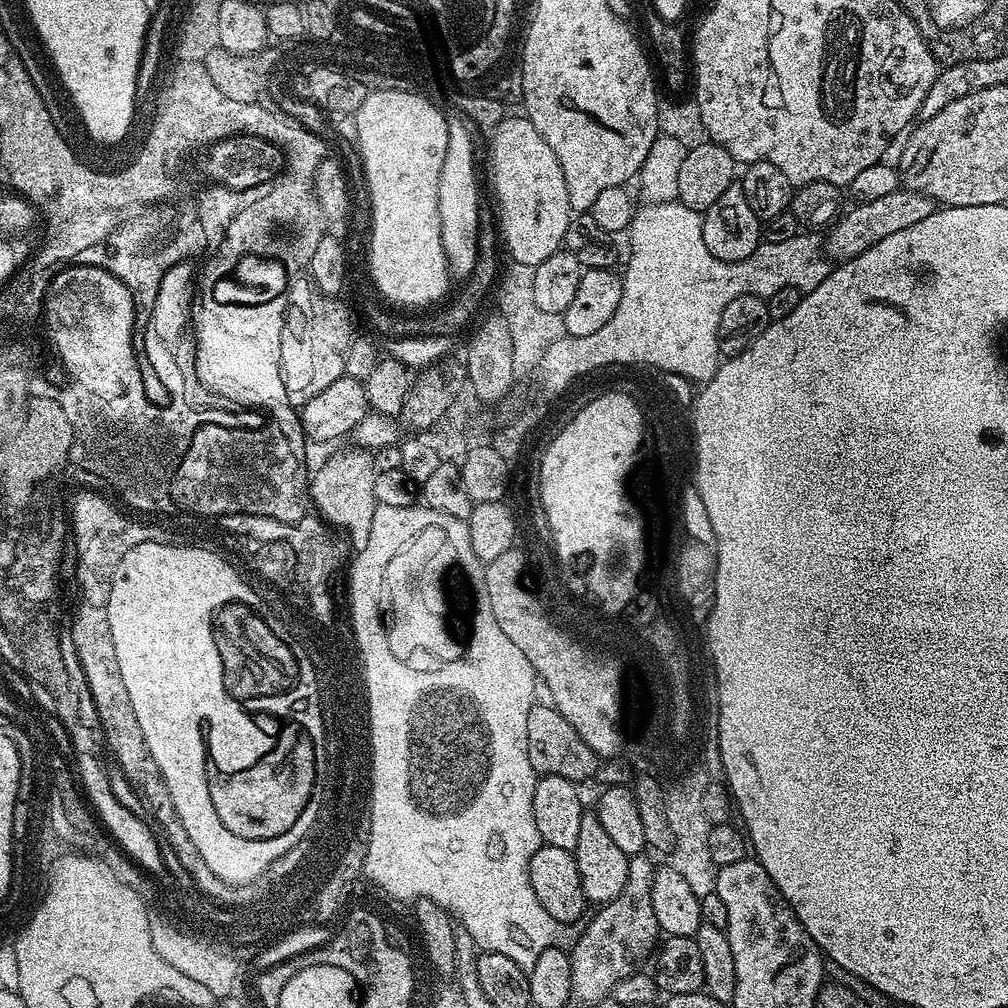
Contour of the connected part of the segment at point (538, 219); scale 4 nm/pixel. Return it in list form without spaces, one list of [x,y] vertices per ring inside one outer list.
[[[523,115],[505,118],[492,133],[490,139],[492,149],[488,152],[488,168],[492,171],[492,192],[496,195],[496,204],[500,207],[498,215],[498,232],[502,244],[508,247],[511,259],[518,264],[537,268],[550,254],[564,248],[566,226],[574,213],[570,206],[570,198],[566,194],[566,180],[562,178],[562,168],[554,158],[554,150],[546,146],[546,138],[534,130],[534,126]]]

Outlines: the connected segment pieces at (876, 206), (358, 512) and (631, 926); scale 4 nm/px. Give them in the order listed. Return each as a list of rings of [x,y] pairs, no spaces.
[[[903,186],[895,188],[890,194],[885,194],[875,202],[853,203],[851,207],[849,212],[847,209],[831,225],[827,233],[828,240],[826,236],[827,251],[840,256],[836,258],[841,261],[853,260],[858,254],[870,250],[870,246],[878,246],[882,238],[888,237],[889,234],[898,234],[898,230],[906,230],[906,226],[915,226],[917,222],[923,222],[938,210],[936,201],[930,199],[924,192],[911,192]]]
[[[348,446],[345,452],[336,452],[316,473],[310,476],[310,491],[315,511],[333,529],[341,528],[348,535],[353,549],[366,546],[370,539],[370,526],[374,523],[374,482],[370,478],[370,456],[367,451]]]
[[[641,854],[639,856],[633,856],[628,861],[628,873],[626,874],[626,886],[622,890],[622,894],[618,894],[618,898],[614,898],[609,904],[597,907],[595,909],[596,912],[592,916],[592,921],[589,922],[588,925],[584,928],[584,933],[581,934],[580,937],[576,940],[576,945],[573,948],[570,948],[570,955],[572,957],[572,1000],[575,1003],[580,1004],[596,1004],[599,1002],[603,996],[607,997],[609,993],[612,991],[612,987],[615,986],[622,978],[626,978],[627,976],[632,975],[633,972],[637,971],[641,967],[640,964],[644,959],[647,958],[648,955],[651,957],[653,955],[654,949],[657,947],[658,939],[656,940],[656,936],[659,937],[661,935],[660,927],[658,926],[658,918],[654,914],[654,902],[652,901],[652,873],[654,871],[654,863],[652,864],[652,860],[648,857],[648,854]]]

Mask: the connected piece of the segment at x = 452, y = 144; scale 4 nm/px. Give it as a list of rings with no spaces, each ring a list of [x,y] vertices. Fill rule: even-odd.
[[[447,113],[447,148],[439,174],[439,216],[443,250],[448,256],[449,277],[455,283],[463,283],[477,262],[477,234],[482,219],[478,182],[474,168],[474,146],[467,121],[457,113]]]

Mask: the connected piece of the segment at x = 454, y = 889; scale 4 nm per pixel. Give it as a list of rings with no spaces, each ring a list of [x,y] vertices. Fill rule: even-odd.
[[[464,588],[462,608],[482,610],[464,610],[464,614],[472,614],[464,616],[466,620],[442,620],[442,636],[436,636],[434,640],[422,640],[422,644],[406,656],[398,656],[394,650],[388,650],[382,626],[353,626],[358,639],[364,640],[364,636],[368,636],[368,640],[376,640],[376,644],[364,644],[364,655],[361,656],[362,660],[368,660],[368,684],[372,684],[372,722],[376,724],[375,820],[368,872],[372,873],[376,880],[380,880],[381,886],[388,885],[388,888],[393,888],[392,892],[397,893],[399,897],[421,893],[426,900],[441,904],[453,917],[459,920],[460,916],[461,922],[464,923],[461,925],[470,934],[477,949],[506,954],[506,958],[518,962],[521,970],[528,973],[534,962],[538,962],[538,954],[557,943],[558,931],[556,920],[550,918],[542,902],[538,902],[538,894],[534,894],[534,886],[530,886],[528,877],[530,858],[542,843],[532,813],[532,799],[538,774],[530,766],[526,746],[526,718],[534,703],[532,695],[535,694],[536,688],[538,689],[538,677],[533,672],[530,662],[526,662],[526,654],[522,654],[522,650],[518,650],[518,646],[514,646],[514,642],[510,642],[510,638],[502,634],[502,626],[494,622],[494,614],[490,610],[487,598],[484,597],[484,588]],[[454,646],[456,654],[448,656],[446,652],[450,652],[450,648]]]

